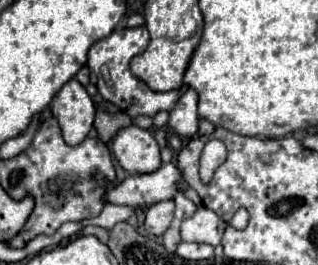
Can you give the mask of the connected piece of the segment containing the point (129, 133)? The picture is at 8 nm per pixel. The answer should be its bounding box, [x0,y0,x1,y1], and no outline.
[113,125,161,173]

